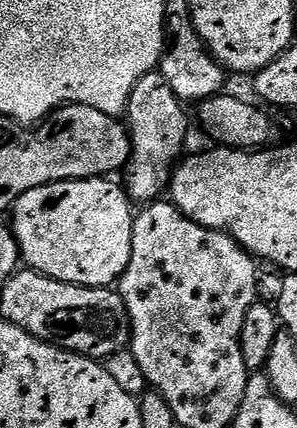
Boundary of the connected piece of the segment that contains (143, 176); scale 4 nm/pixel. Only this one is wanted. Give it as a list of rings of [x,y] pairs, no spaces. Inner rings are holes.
[[[159,70],[142,77],[128,99],[126,123],[130,128],[130,158],[126,168],[126,190],[133,204],[155,203],[163,196],[160,195],[163,191],[165,194],[169,190],[172,172],[185,154],[184,142],[188,139],[188,115],[184,109],[185,104]]]

